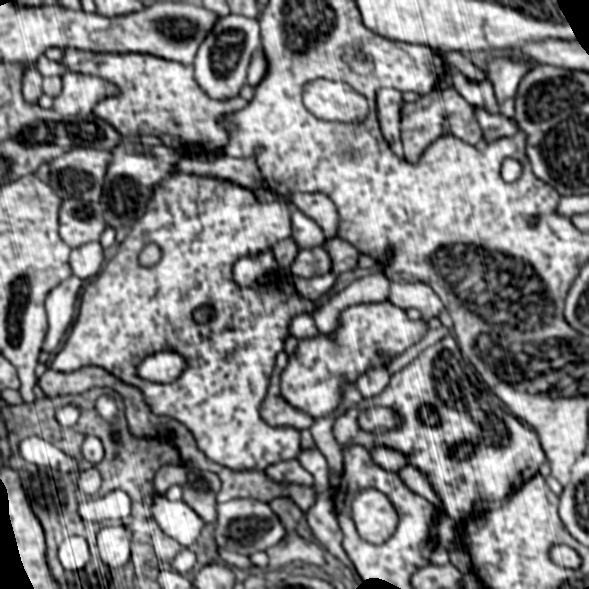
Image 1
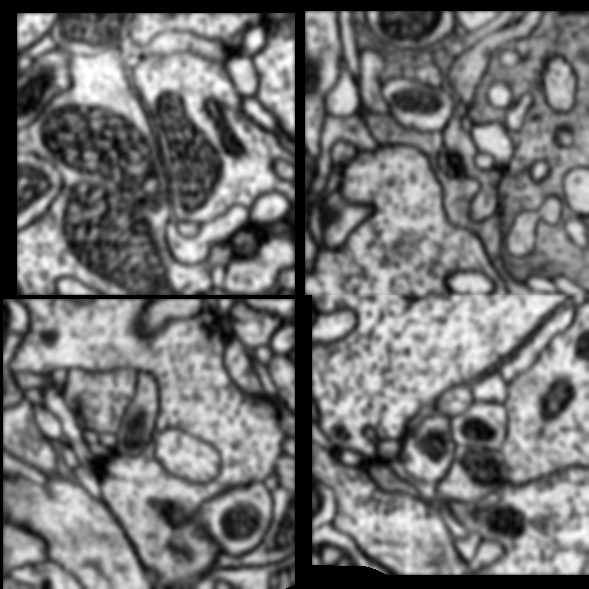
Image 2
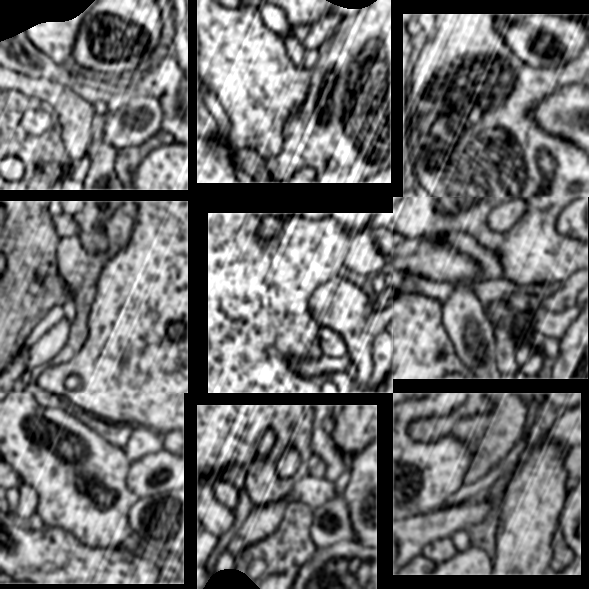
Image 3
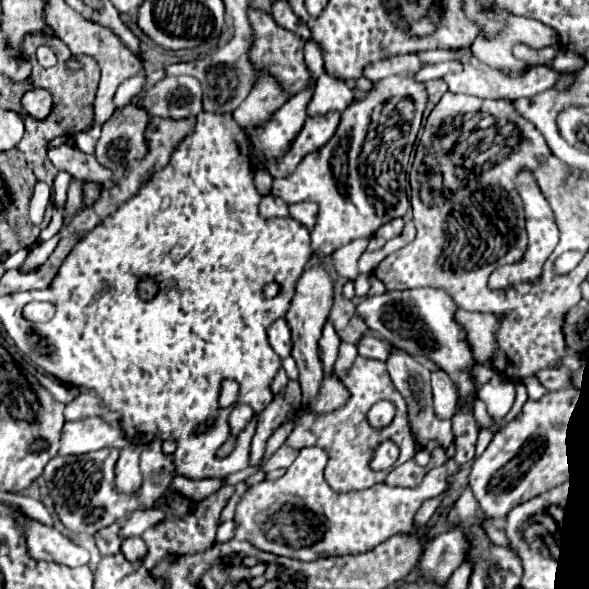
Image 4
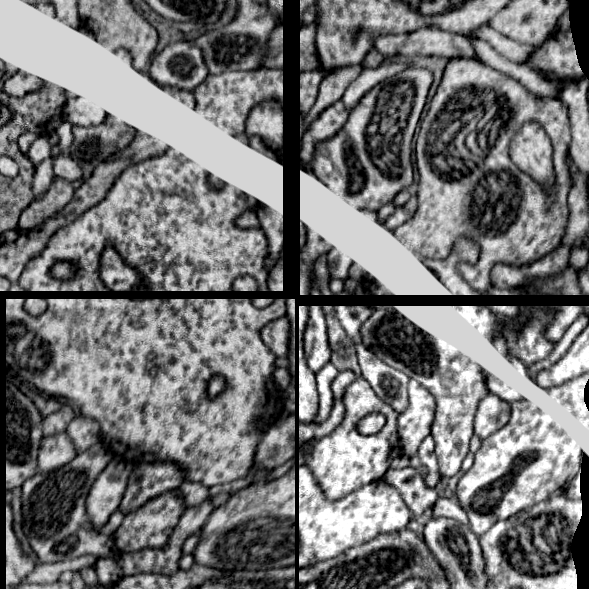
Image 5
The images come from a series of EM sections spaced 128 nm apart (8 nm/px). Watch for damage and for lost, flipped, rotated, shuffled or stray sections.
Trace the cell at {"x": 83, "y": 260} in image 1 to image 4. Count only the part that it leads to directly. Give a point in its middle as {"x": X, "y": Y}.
{"x": 86, "y": 406}

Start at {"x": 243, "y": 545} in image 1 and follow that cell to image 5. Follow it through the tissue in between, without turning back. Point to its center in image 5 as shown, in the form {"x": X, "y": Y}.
{"x": 183, "y": 65}

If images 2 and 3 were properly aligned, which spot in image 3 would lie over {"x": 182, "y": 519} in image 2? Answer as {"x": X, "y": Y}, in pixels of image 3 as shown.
{"x": 455, "y": 463}

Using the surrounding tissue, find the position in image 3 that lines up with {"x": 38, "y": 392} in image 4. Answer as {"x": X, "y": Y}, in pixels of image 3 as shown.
{"x": 96, "y": 444}

